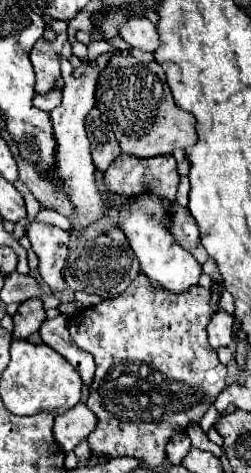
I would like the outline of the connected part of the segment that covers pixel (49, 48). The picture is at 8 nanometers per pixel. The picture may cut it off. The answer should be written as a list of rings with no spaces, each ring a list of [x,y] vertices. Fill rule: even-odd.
[[[46,28],[43,37],[30,50],[30,58],[34,58],[34,74],[36,74],[36,92],[46,94],[52,90],[56,78],[60,78],[60,62],[58,56],[72,56],[72,46],[66,38],[66,32],[60,32],[55,39],[55,32]],[[54,40],[54,42],[48,42]]]

